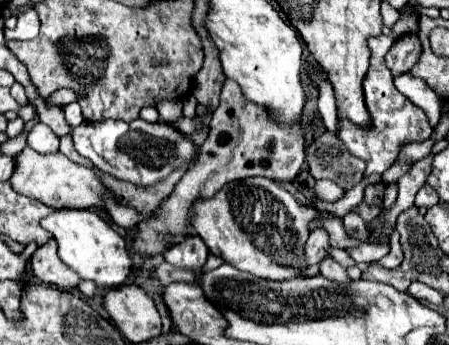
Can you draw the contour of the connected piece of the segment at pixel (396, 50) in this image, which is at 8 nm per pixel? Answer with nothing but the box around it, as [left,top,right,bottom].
[386,35,422,77]

